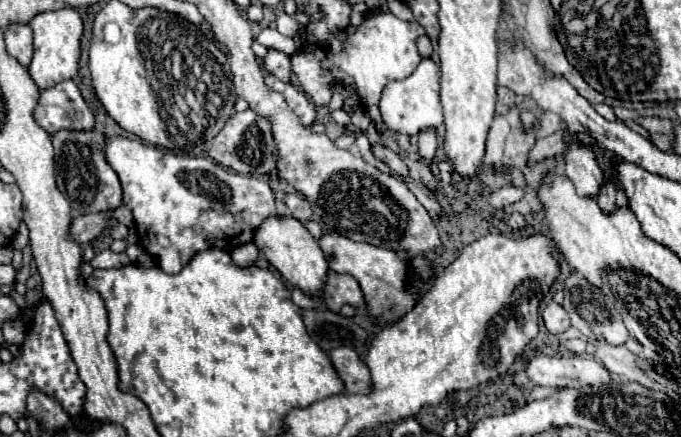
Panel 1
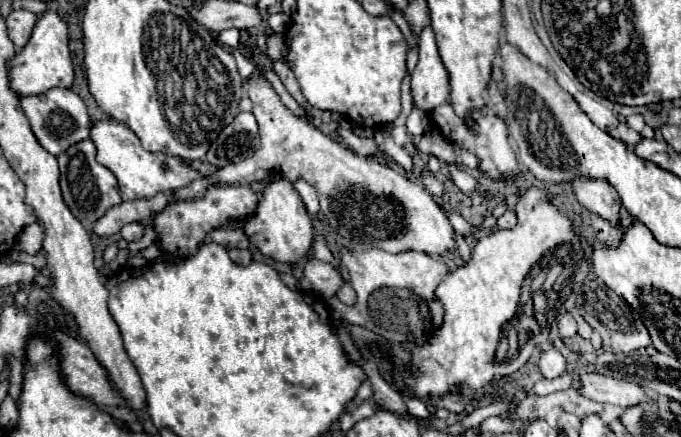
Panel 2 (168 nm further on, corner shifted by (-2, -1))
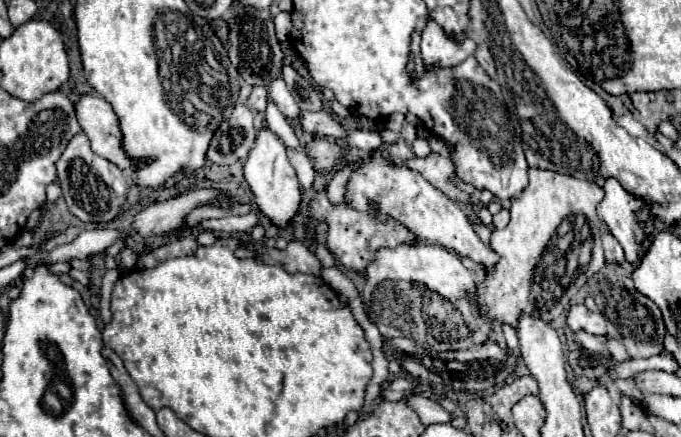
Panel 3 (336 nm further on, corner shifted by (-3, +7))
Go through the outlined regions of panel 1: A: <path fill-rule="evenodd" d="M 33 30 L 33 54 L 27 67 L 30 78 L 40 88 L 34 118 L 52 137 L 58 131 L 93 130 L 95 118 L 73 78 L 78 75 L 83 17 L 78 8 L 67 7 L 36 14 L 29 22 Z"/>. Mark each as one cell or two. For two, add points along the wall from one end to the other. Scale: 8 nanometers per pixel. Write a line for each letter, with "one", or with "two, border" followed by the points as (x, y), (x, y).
A: two, border (72, 79), (59, 81), (55, 85), (41, 90)

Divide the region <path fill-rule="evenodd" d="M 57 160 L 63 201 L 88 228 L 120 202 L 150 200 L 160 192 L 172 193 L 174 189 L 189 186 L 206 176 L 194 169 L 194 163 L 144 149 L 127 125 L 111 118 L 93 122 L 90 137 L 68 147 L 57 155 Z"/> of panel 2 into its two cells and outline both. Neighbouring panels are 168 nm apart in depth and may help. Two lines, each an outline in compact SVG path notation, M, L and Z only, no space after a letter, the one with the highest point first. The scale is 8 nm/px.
M108 118L93 122L89 138L96 145L96 161L110 169L116 176L122 202L150 200L160 192L172 193L174 189L189 186L206 176L206 173L194 169L196 167L194 163L144 149L136 134L127 125L115 119Z
M88 139L74 143L66 151L57 155L59 164L59 185L63 201L83 226L92 227L110 207L122 202L118 181L110 169L96 161L96 145Z

